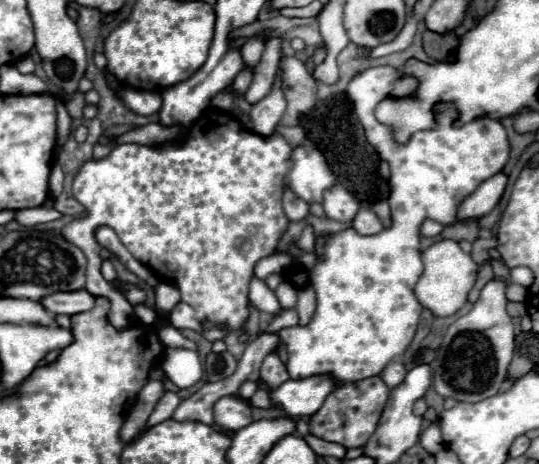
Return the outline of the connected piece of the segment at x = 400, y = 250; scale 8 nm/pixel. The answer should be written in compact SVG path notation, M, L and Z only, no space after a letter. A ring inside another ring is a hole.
M393 66L367 68L355 74L347 86L367 142L389 164L393 222L387 230L371 236L359 236L353 228L331 236L323 260L289 242L287 254L313 272L311 286L317 294L317 310L307 326L279 330L279 338L289 352L287 370L293 380L327 372L339 382L355 382L377 376L393 358L405 352L423 310L413 294L423 272L419 224L427 218L452 224L463 196L469 196L483 180L501 172L509 158L507 134L499 120L479 116L479 120L463 120L463 124L453 126L459 112L451 104L435 108L435 128L415 132L407 144L395 144L391 128L375 120L375 108L383 96L411 96L411 92L415 92L415 80Z

